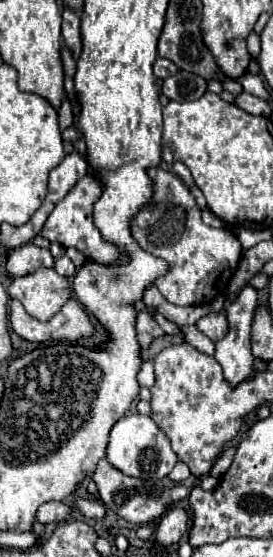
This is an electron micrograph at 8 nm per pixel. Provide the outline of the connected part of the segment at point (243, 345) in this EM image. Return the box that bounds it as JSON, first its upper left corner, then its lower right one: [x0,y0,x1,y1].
[215,285,257,385]

